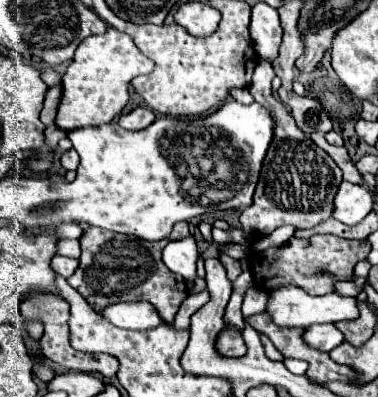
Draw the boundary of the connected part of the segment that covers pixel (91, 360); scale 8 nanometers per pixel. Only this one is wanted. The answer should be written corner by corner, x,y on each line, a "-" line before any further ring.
33,294
29,296
23,304
21,304
21,312
25,316
25,320
31,320
31,318
37,318
45,324
45,332
43,332
43,338
41,338
41,350
45,354
45,358
49,358
51,362
59,364
59,366
65,366
67,370
81,370
81,372
95,372
95,374
101,374
105,378
113,378
117,368
119,368
119,362
109,356
109,354
87,354
87,352
77,352
71,348
69,344
69,326
67,326
67,320
69,320
69,302
55,296
55,294

